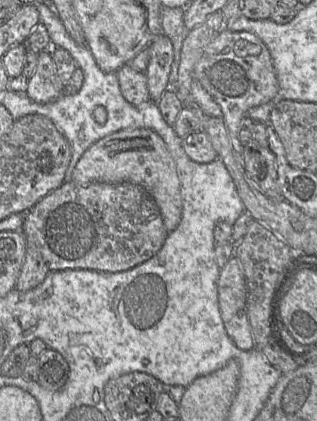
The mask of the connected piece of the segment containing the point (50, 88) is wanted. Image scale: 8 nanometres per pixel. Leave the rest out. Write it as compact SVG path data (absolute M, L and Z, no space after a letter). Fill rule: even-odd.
M53 46L38 54L33 76L28 80L26 95L35 103L47 104L63 95L64 85L60 82L52 59Z

